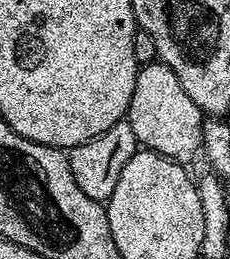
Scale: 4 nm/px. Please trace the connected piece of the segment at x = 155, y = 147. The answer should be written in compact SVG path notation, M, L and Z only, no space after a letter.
M163 62L138 66L127 122L144 150L154 151L182 165L189 165L202 150L203 112L195 101L191 101L191 97L187 97L183 85L179 85L179 77L175 77L175 73L171 73Z

